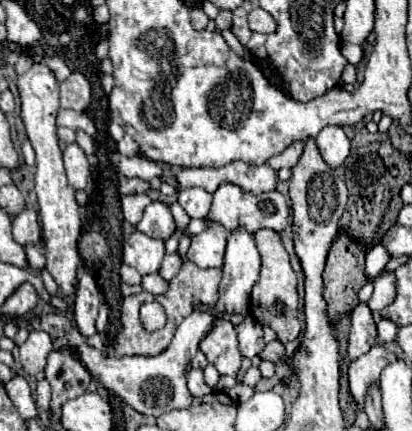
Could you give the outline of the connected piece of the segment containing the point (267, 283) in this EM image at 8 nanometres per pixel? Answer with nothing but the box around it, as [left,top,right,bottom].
[250,230,300,346]

